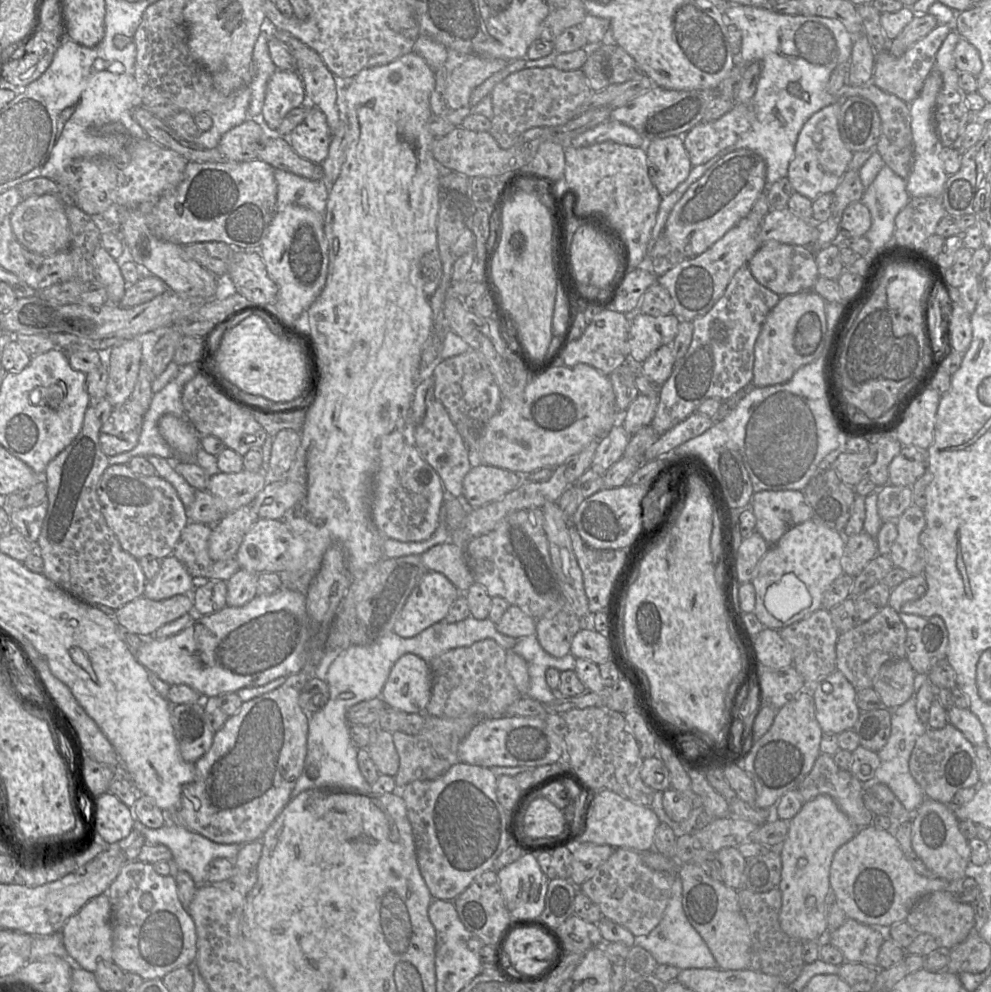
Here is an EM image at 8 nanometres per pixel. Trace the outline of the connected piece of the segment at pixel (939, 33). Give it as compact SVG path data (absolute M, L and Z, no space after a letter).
M953 24L937 25L930 33L917 41L899 57L893 56L888 50L876 53L871 82L881 90L896 95L905 103L912 103L918 97L927 76L935 66L936 54L939 48L952 30Z

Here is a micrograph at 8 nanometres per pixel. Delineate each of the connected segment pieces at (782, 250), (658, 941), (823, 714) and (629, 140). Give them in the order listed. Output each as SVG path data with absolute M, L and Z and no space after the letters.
M776 241L763 243L750 259L748 267L761 285L780 296L812 290L815 282L820 277L815 251L811 247Z
M677 871L672 884L671 896L661 921L648 935L635 937L635 944L649 951L658 964L672 965L680 970L689 968L718 968L718 964L707 944L692 926L684 912L682 905L682 881L680 877L678 877Z
M837 669L823 679L831 683L832 692L823 692L823 681L817 681L813 694L815 716L822 732L838 735L851 730L862 713L856 702L857 689Z
M611 119L579 134L570 141L570 145L574 148L580 148L605 141L632 147L645 148L646 146L645 140L635 129Z

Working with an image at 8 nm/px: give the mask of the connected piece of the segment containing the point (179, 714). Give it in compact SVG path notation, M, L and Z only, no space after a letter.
M203 702L172 705L171 724L186 762L195 763L210 749L215 732L209 725Z

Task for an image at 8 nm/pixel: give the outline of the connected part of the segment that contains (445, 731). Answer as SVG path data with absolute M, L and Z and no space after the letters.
M425 714L424 726L415 735L403 731L392 733L399 755L399 768L394 776L397 789L416 780L433 780L446 773L451 766L459 762L458 746L471 729L484 717L469 715L459 718L441 718Z

